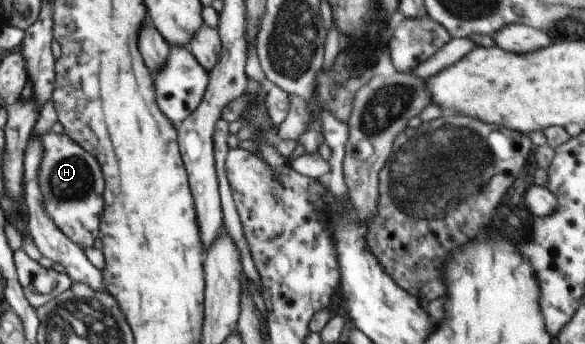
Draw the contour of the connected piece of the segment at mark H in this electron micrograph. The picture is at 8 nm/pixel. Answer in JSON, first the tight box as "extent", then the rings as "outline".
{"extent":[38,132,103,249],"outline":[[[50,132],[40,136],[43,145],[43,158],[39,167],[38,181],[44,200],[46,213],[54,220],[57,228],[83,249],[93,247],[93,241],[99,237],[101,212],[103,204],[103,174],[97,160],[91,156],[79,143],[71,140],[65,133]]]}

